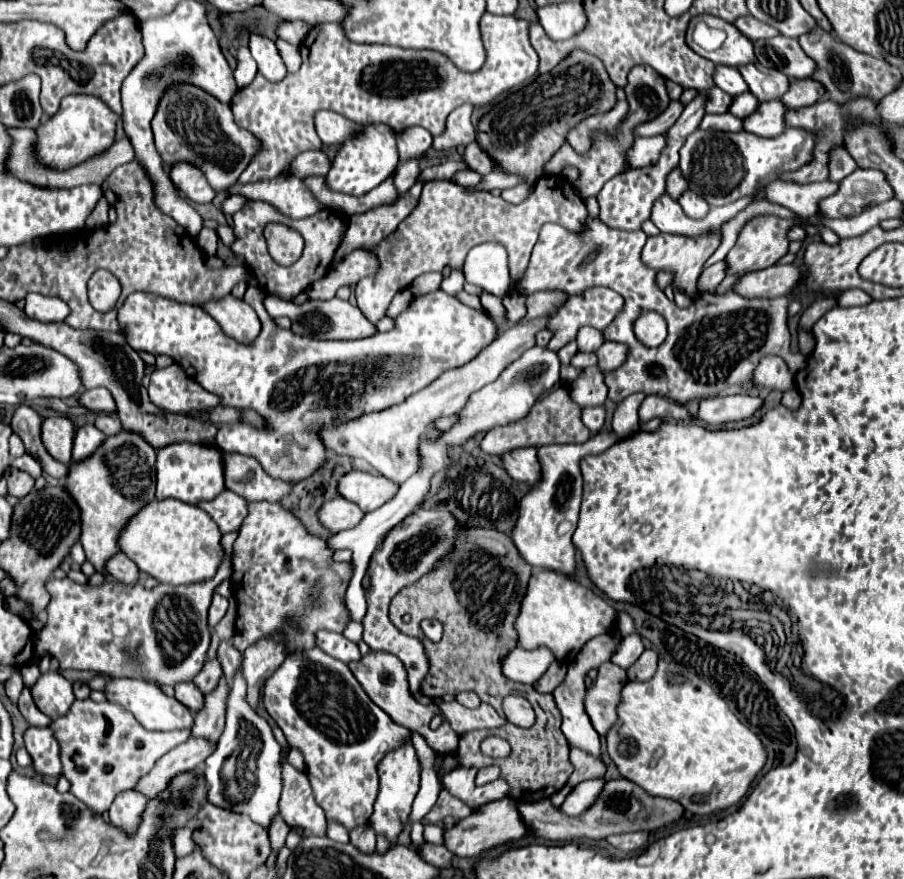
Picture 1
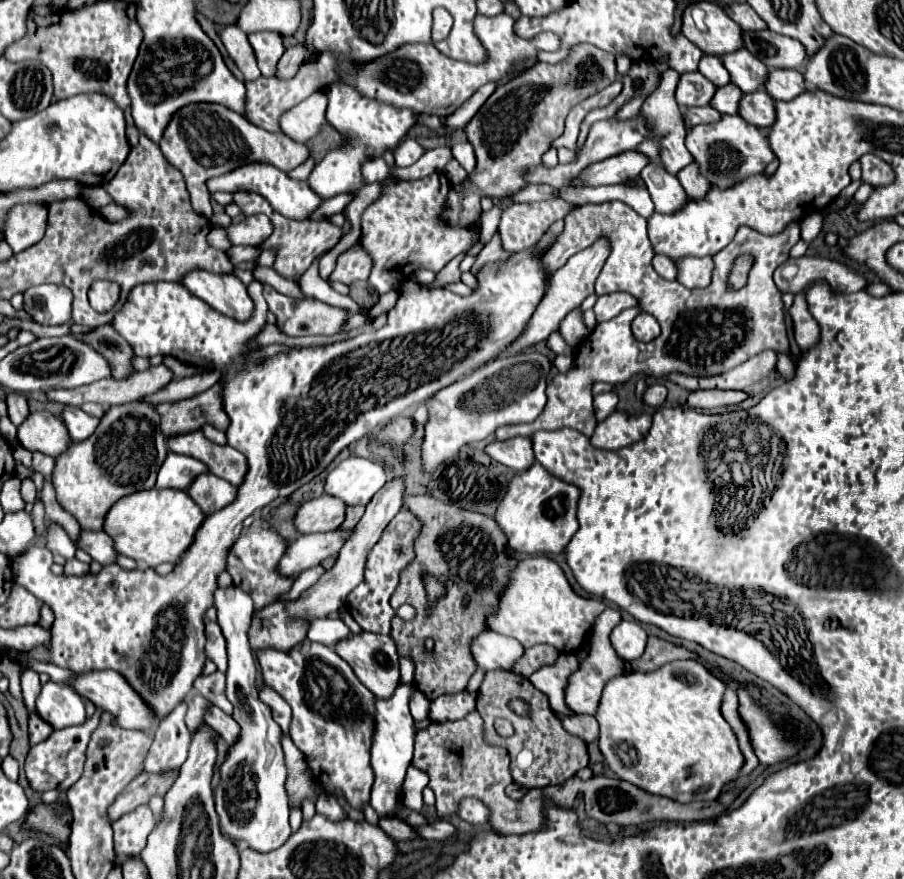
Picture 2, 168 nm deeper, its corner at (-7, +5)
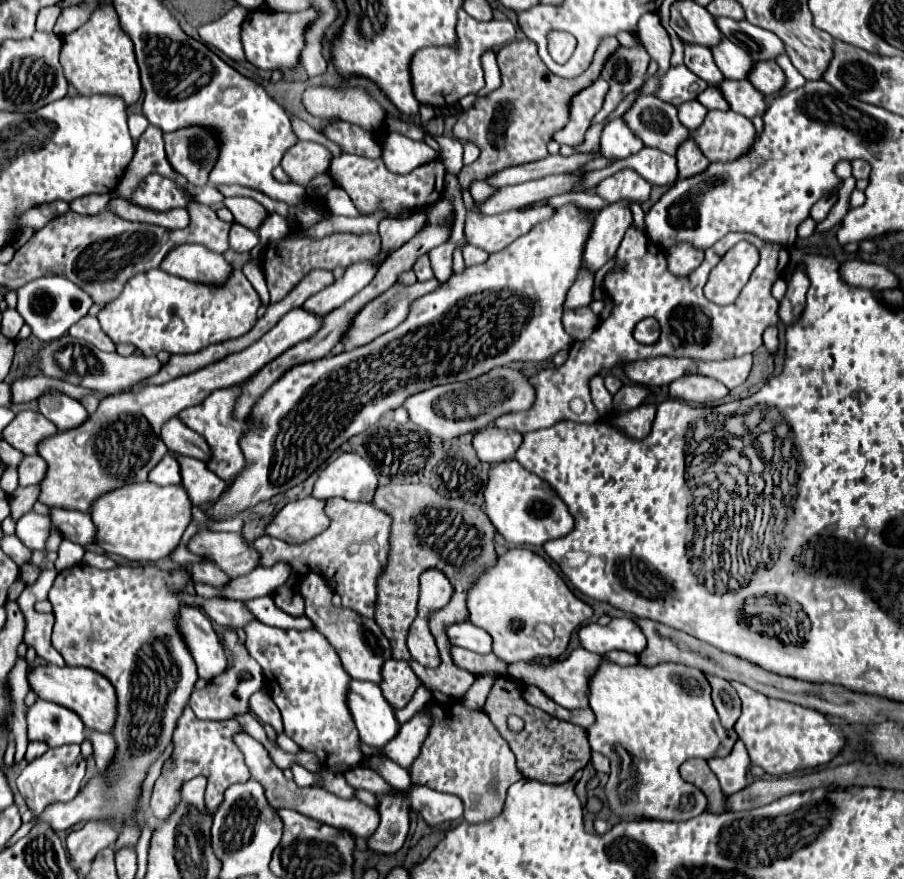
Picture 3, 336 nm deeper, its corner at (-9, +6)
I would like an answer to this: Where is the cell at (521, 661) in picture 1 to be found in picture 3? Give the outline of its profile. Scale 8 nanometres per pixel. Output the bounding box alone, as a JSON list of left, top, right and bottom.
[448,621,492,655]

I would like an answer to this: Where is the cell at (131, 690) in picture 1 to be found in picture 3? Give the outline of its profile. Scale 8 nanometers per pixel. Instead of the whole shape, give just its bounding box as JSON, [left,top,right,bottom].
[28,665,118,733]

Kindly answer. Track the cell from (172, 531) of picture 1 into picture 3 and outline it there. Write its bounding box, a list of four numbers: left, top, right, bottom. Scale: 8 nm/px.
[92,481,192,563]

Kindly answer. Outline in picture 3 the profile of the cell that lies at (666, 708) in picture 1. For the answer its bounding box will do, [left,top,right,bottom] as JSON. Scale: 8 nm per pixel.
[588,663,750,821]

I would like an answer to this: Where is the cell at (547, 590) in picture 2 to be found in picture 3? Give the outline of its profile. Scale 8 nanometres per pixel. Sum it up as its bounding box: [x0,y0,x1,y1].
[468,547,594,663]

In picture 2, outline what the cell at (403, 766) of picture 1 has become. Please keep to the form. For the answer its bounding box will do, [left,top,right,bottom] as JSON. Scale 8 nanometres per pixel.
[370,684,414,816]

